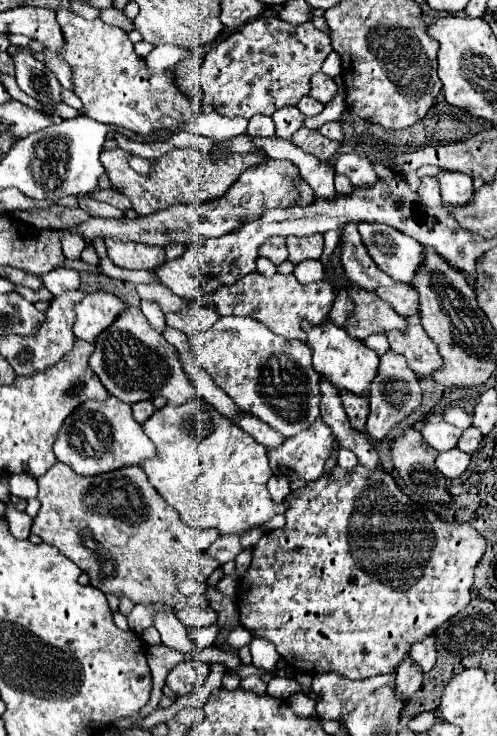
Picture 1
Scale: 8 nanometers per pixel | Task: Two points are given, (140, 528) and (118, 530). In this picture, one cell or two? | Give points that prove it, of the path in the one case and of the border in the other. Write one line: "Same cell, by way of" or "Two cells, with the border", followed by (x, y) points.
Same cell, by way of (129, 530)

